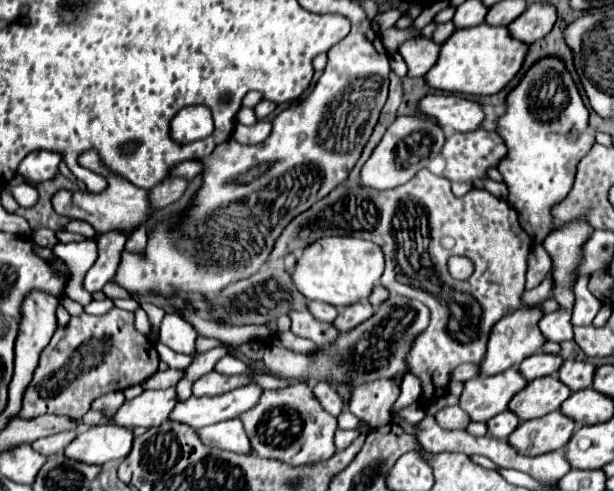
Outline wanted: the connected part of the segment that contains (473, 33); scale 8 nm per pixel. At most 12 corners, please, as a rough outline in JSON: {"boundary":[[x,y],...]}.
{"boundary":[[504,26],[456,30],[424,76],[436,90],[498,94],[528,44]]}

